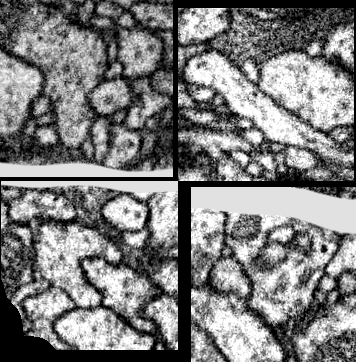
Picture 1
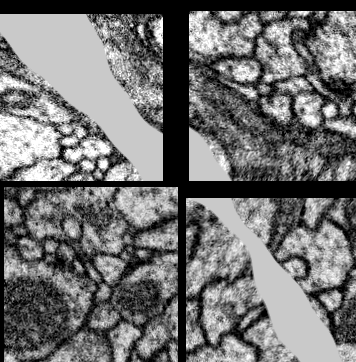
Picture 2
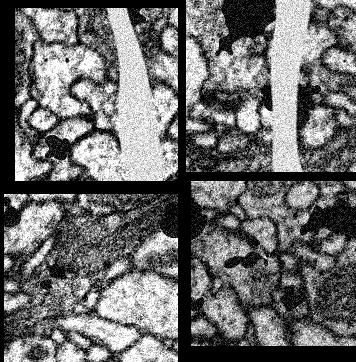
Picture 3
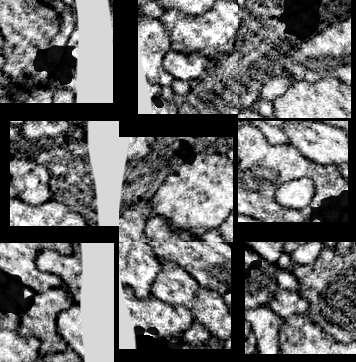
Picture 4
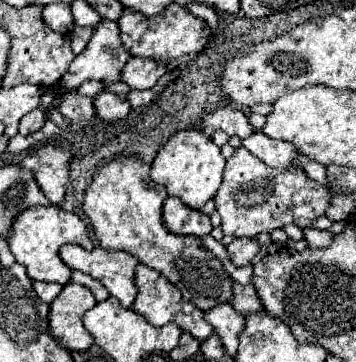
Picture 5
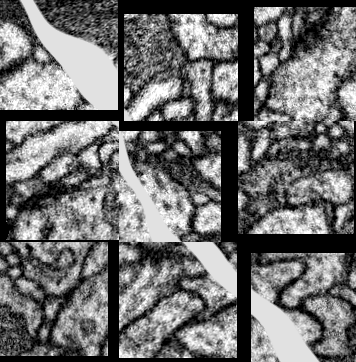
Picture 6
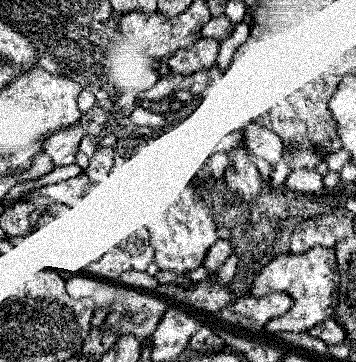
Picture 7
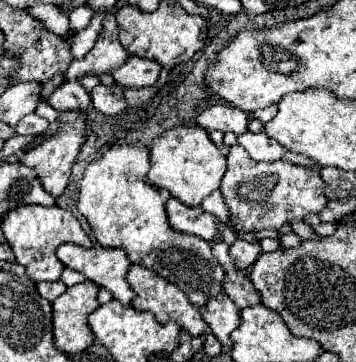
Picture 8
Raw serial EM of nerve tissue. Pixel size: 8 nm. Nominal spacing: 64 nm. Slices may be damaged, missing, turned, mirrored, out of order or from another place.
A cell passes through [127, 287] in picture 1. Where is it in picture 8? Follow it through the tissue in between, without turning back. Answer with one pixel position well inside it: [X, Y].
[110, 268]

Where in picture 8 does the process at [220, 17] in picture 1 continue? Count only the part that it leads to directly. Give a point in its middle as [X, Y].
[170, 35]

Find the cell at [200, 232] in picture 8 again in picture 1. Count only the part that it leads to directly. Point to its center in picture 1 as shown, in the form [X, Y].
[124, 213]

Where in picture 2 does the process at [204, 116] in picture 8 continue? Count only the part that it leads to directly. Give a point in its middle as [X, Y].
[92, 147]

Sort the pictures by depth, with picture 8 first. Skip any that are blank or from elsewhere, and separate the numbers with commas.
8, 5, 2, 4, 3, 7, 6, 1

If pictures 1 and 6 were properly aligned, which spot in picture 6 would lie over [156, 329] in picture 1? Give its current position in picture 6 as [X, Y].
[180, 325]

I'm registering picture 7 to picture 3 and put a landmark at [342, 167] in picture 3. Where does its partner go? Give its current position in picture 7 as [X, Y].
[222, 213]

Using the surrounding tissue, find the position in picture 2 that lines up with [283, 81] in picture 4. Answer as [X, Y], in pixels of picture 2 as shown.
[48, 114]

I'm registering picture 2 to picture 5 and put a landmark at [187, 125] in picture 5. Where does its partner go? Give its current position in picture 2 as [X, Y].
[200, 120]

